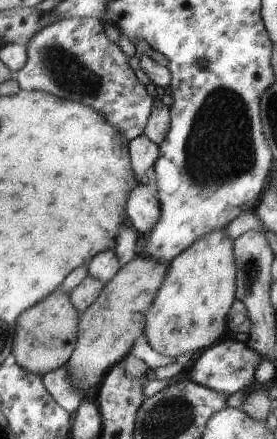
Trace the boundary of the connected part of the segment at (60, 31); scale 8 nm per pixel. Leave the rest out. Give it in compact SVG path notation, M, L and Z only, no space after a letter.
M72 17L47 26L33 41L26 43L29 62L18 72L16 81L21 90L47 92L94 107L130 144L146 130L153 100L147 88L135 78L118 42L110 42L104 25L104 20L99 18Z

